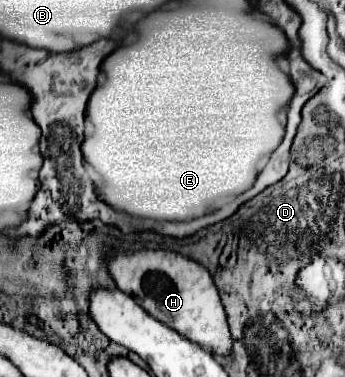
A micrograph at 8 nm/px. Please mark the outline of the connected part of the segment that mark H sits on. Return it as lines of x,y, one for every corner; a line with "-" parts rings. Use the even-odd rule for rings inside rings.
111,249
107,269
117,289
131,295
151,317
167,323
167,327
209,349
213,355
227,357
233,353
225,309
221,305
213,277
203,265
175,251
141,249
121,253

